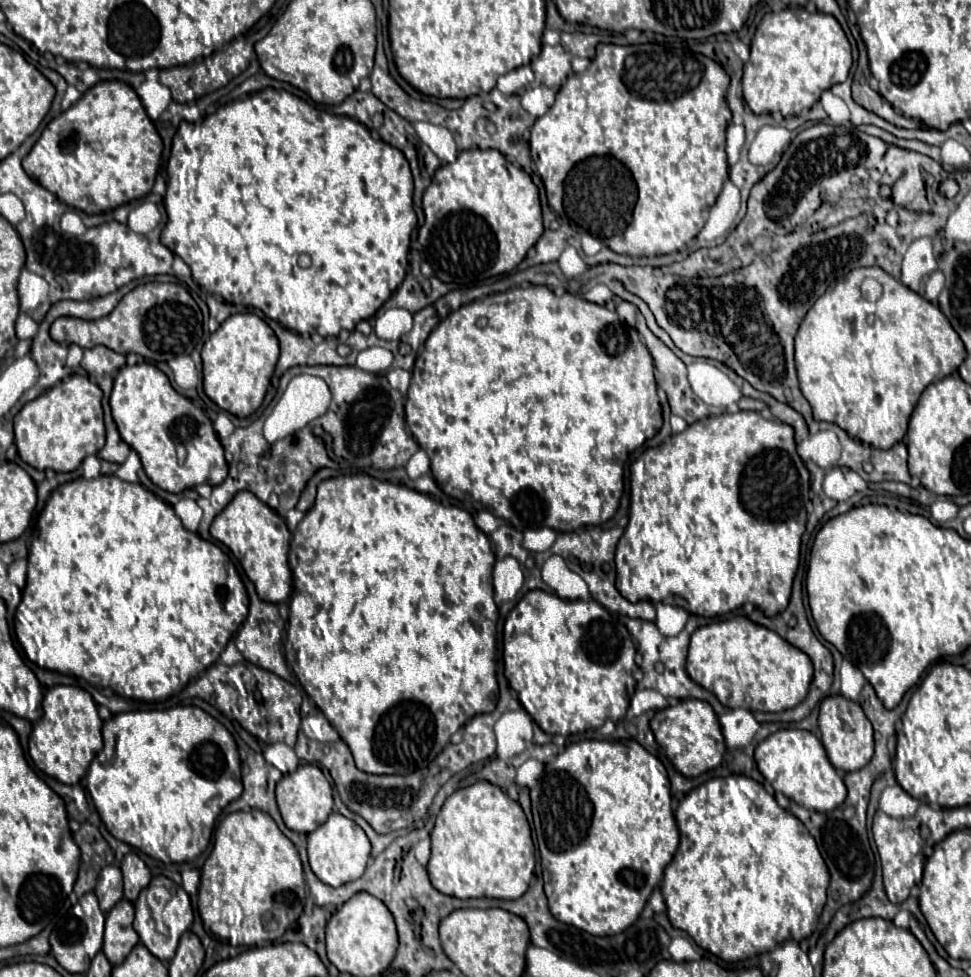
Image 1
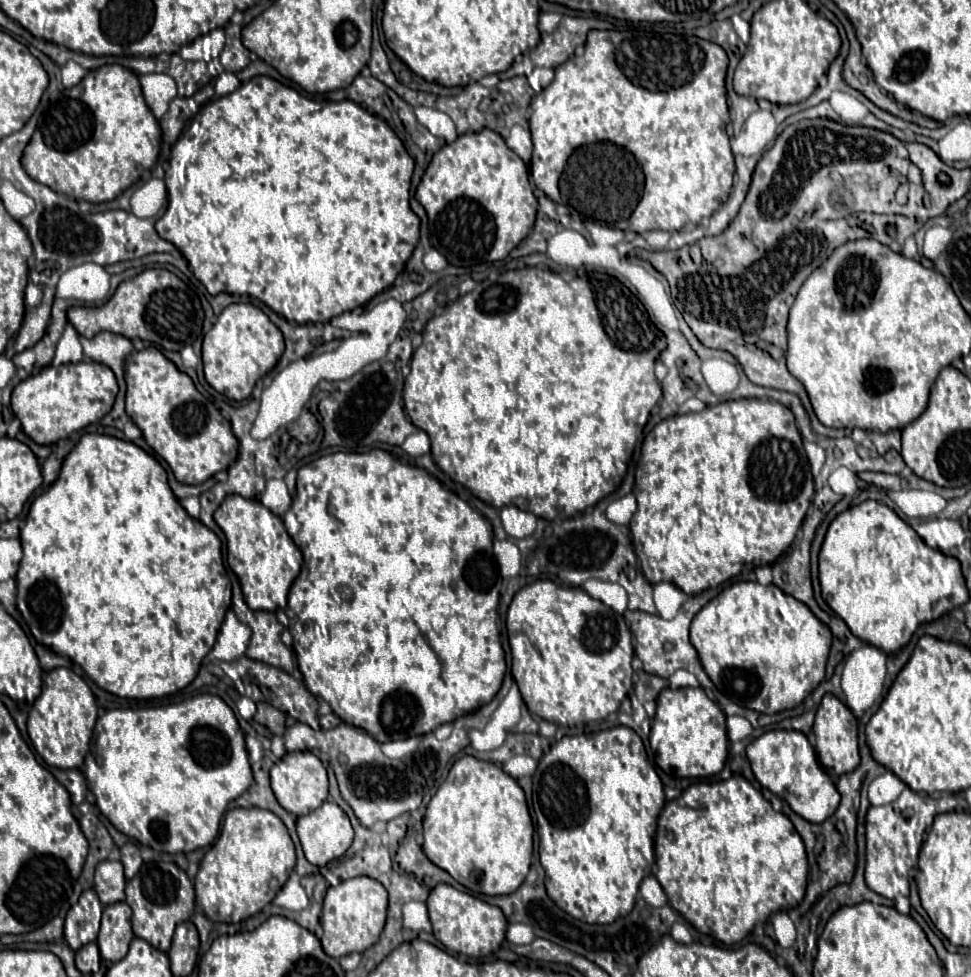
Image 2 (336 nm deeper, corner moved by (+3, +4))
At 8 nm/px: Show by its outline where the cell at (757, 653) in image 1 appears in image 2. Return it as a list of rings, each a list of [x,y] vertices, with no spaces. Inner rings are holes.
[[[740,581],[726,587],[718,597],[702,607],[702,611],[698,611],[690,625],[690,643],[694,643],[706,675],[720,693],[758,713],[778,713],[802,703],[802,699],[822,683],[832,633],[804,603],[784,595],[778,587]]]

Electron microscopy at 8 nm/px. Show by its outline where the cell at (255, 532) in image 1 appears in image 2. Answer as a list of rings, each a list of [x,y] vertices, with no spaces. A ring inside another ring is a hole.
[[[228,495],[214,513],[214,521],[226,535],[228,565],[242,583],[248,607],[254,611],[284,609],[284,593],[288,593],[290,585],[298,577],[298,571],[302,567],[302,553],[288,537],[282,519],[262,507],[260,501],[244,499],[240,495]]]

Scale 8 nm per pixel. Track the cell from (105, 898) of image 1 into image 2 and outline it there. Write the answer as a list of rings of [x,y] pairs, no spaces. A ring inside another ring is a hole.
[[[102,861],[96,867],[96,885],[94,891],[102,905],[124,901],[126,877],[120,861]]]

